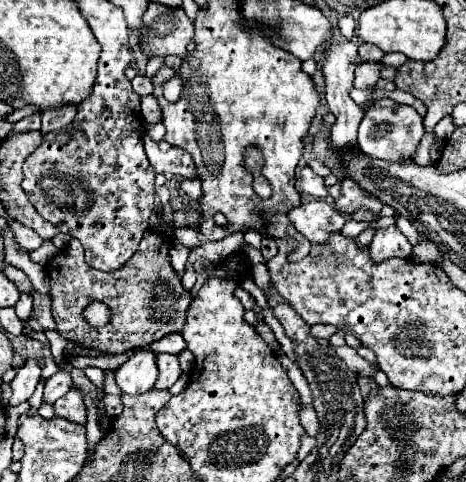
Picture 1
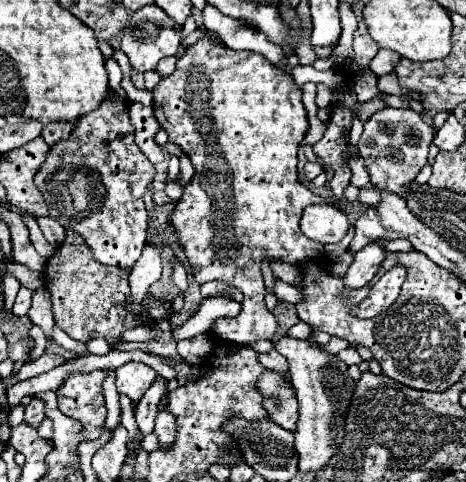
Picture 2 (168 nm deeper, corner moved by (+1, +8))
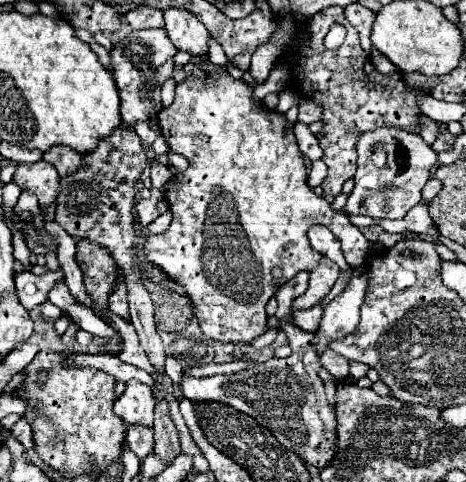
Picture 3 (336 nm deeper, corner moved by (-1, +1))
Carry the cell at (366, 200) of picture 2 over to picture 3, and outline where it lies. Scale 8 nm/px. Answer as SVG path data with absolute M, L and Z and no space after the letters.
M380 127L364 133L360 135L356 149L356 187L348 197L344 211L348 215L366 215L372 219L402 219L422 199L422 187L430 179L430 169L438 163L436 151L420 135L400 127Z

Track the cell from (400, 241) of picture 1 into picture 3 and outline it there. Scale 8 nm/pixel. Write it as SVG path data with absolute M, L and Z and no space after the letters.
M356 269L344 291L324 307L318 337L318 353L322 353L332 339L342 339L360 323L360 307L368 289L368 275L364 269Z

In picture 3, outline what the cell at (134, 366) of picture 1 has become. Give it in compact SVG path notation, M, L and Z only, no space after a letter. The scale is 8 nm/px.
M132 379L126 383L124 393L114 401L114 413L124 419L128 425L142 423L152 425L154 421L154 405L156 399L148 385Z

